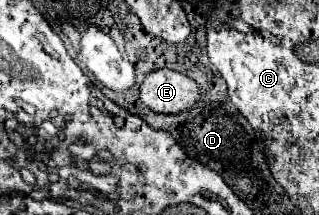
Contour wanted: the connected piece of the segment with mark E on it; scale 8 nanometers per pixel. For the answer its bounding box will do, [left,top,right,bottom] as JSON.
[139,69,199,115]

